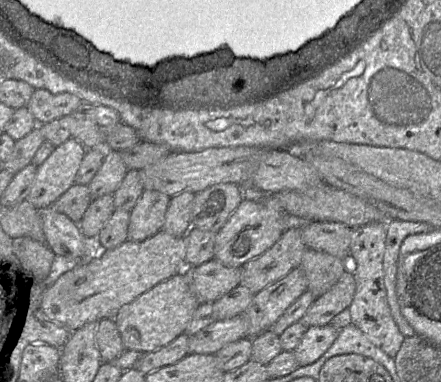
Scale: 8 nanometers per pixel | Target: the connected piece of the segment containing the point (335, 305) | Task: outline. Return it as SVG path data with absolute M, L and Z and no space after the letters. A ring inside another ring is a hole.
M347 269L325 294L316 298L299 320L307 327L330 324L331 320L351 305L356 291L352 269Z

